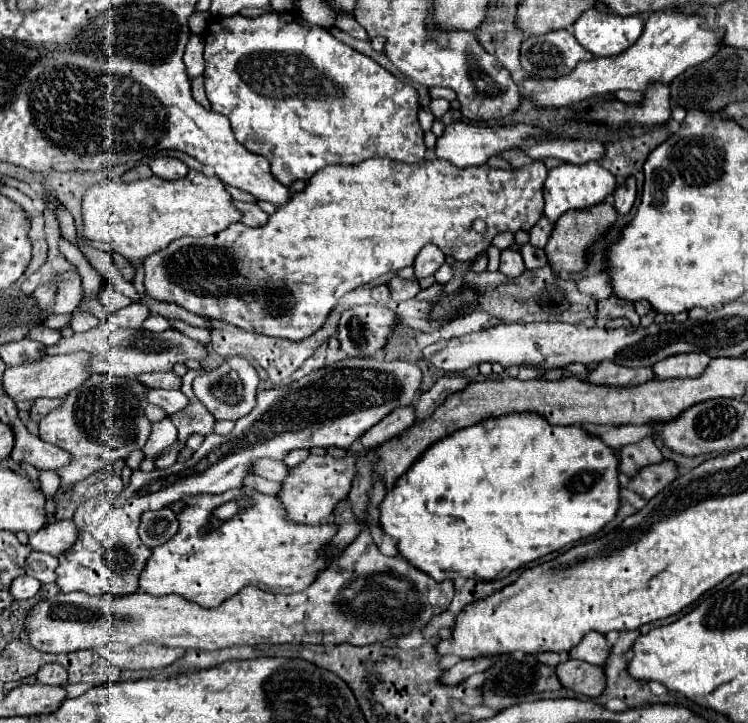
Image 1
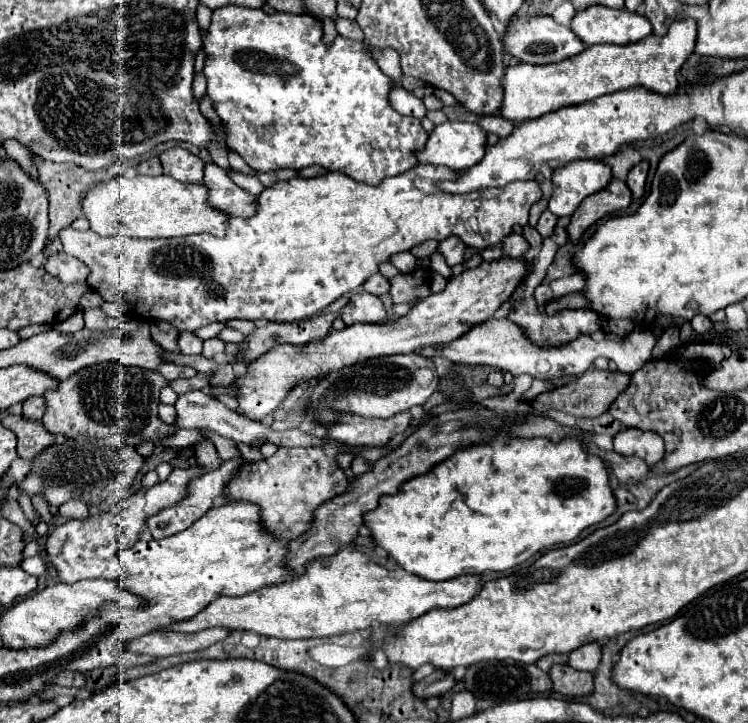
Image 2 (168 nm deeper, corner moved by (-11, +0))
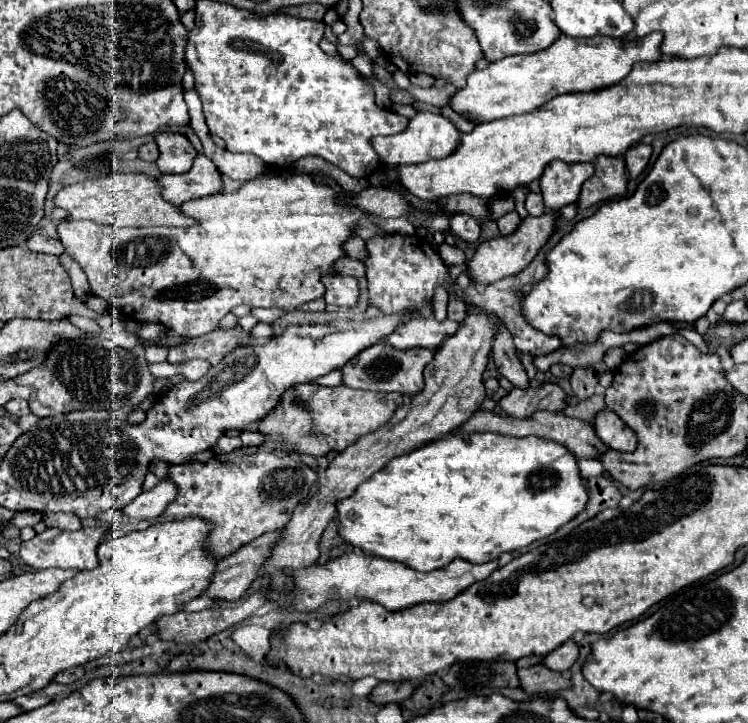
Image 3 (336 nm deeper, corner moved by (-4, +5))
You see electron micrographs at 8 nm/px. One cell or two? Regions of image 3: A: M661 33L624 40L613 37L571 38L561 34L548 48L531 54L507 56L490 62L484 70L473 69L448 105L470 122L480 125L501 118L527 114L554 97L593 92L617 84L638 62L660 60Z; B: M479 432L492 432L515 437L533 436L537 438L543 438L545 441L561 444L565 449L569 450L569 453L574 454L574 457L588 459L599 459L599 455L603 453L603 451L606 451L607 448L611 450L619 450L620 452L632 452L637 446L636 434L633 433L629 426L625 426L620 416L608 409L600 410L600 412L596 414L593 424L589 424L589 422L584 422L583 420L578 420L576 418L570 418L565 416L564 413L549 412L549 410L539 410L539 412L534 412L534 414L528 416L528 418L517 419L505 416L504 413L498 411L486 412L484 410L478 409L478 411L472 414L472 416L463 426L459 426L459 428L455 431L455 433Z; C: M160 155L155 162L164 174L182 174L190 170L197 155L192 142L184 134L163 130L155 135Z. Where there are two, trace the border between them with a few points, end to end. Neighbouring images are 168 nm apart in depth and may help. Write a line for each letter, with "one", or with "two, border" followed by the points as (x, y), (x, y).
A: one
B: two, border (592, 424), (595, 435), (607, 447)
C: one

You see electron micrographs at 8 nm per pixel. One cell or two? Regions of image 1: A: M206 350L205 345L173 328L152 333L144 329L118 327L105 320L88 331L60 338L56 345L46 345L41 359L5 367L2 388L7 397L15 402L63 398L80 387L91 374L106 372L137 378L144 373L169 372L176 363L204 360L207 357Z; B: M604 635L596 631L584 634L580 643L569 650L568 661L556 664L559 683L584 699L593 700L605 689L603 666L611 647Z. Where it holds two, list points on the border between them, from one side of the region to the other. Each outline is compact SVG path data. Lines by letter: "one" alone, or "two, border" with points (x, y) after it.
A: two, border (44, 355), (76, 351), (87, 352), (90, 356), (85, 365), (91, 373)
B: two, border (569, 658), (584, 660), (602, 667)

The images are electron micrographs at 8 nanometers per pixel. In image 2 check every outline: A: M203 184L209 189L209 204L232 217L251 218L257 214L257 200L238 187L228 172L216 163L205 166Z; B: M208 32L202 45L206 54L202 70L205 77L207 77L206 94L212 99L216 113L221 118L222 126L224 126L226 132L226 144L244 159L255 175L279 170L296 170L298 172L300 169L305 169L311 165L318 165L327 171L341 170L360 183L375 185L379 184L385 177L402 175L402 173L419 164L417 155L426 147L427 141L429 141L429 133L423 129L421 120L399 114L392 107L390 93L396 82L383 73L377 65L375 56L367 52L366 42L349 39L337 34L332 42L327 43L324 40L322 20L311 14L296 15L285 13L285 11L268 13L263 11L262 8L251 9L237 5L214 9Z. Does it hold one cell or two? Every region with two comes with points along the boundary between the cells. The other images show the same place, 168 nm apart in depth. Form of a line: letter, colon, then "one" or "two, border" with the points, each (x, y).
A: one
B: one

